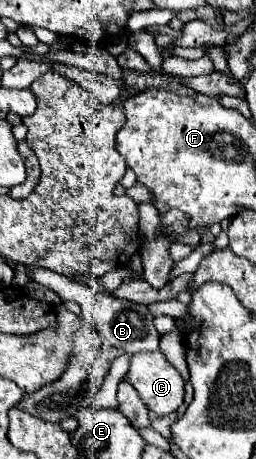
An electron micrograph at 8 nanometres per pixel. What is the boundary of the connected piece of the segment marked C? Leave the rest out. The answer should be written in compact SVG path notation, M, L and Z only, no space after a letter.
M163 351L135 353L127 381L133 385L149 411L169 415L183 403L183 377L173 363L167 361Z

